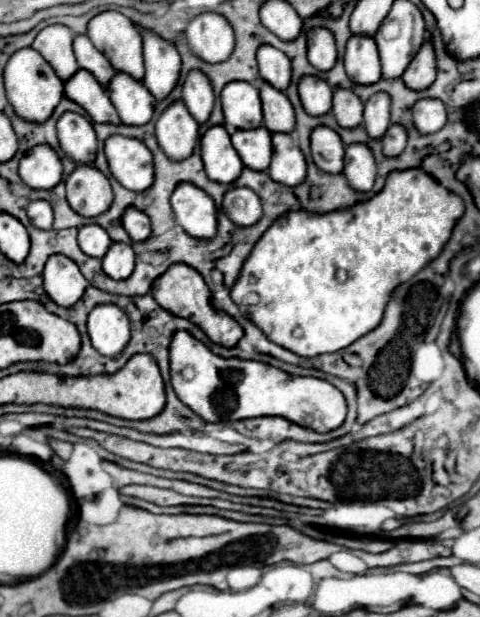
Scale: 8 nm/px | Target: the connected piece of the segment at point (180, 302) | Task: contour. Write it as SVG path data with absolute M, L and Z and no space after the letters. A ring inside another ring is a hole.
M185 263L171 265L159 279L155 279L155 283L151 287L151 295L163 309L171 311L173 315L191 319L195 325L199 325L213 343L219 343L223 347L233 347L243 337L243 329L239 327L239 323L225 311L219 311L211 305L211 291L209 291L207 283L203 281L203 277Z

